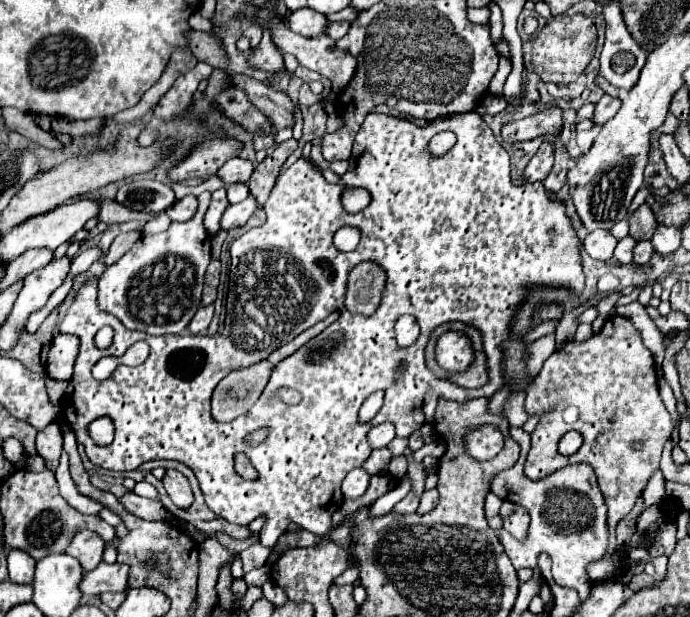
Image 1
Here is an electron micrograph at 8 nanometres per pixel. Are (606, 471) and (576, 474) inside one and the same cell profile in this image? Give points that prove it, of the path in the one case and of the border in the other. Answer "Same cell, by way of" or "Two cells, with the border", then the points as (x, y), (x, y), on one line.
Two cells, with the border (570, 465), (584, 463), (594, 468), (607, 506), (607, 523), (609, 528), (609, 546), (607, 551)

